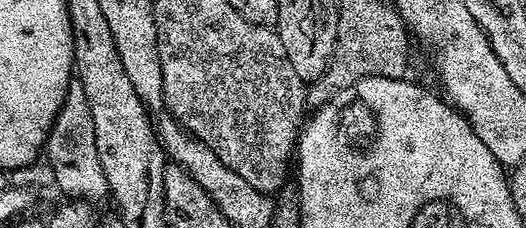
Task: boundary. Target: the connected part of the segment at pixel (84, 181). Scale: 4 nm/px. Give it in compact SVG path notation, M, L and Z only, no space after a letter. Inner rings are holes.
M73 78L67 87L61 110L58 111L43 150L46 163L54 172L54 185L69 195L66 197L96 202L95 200L108 195L107 175L101 168L100 156L97 154L96 135L93 134L88 99L85 98L84 87L78 78Z

